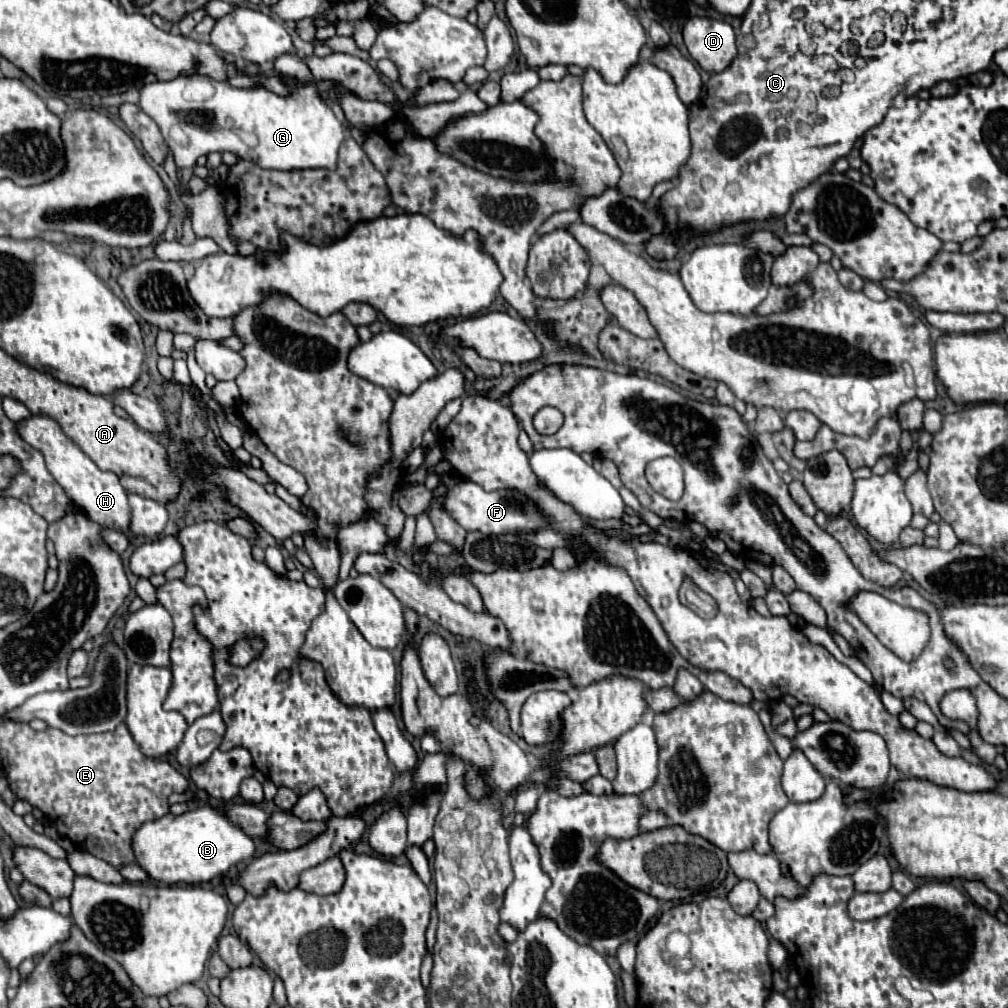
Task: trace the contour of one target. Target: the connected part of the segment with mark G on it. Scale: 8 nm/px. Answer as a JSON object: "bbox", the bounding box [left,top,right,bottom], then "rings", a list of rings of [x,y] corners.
{"bbox":[140,74,344,170],"rings":[[[194,74],[194,76],[178,76],[178,78],[168,80],[168,82],[152,82],[152,84],[146,84],[146,86],[140,90],[140,108],[158,124],[158,128],[160,128],[160,132],[162,132],[166,144],[168,144],[170,150],[174,152],[174,160],[176,160],[176,166],[178,166],[178,168],[192,168],[192,166],[196,166],[198,156],[202,156],[202,154],[226,152],[226,150],[230,150],[230,152],[238,154],[238,158],[258,162],[260,168],[270,168],[270,170],[306,170],[306,168],[328,168],[328,170],[334,170],[334,168],[336,168],[336,158],[338,158],[338,148],[340,148],[340,144],[342,144],[342,140],[344,140],[344,128],[342,128],[342,124],[336,120],[336,116],[334,116],[334,112],[330,110],[330,106],[328,106],[326,102],[322,102],[322,98],[318,96],[318,92],[316,92],[312,86],[302,86],[302,84],[296,82],[296,80],[290,80],[290,82],[298,84],[298,88],[296,88],[290,96],[282,98],[282,96],[276,96],[276,94],[264,90],[264,88],[252,88],[252,90],[234,88],[234,86],[230,86],[230,84],[226,84],[226,82],[216,82],[216,80],[208,78],[208,76],[198,76],[198,74]]]}

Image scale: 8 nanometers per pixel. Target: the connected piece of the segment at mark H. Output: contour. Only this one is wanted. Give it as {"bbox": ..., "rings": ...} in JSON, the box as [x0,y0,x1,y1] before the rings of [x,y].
{"bbox":[16,416,130,534],"rings":[[[30,416],[16,424],[18,434],[34,448],[44,454],[46,468],[54,476],[54,480],[64,488],[66,496],[74,502],[78,510],[82,510],[90,520],[98,522],[102,528],[122,530],[122,534],[130,534],[130,504],[128,494],[120,486],[120,480],[114,472],[100,470],[54,422],[50,416]]]}

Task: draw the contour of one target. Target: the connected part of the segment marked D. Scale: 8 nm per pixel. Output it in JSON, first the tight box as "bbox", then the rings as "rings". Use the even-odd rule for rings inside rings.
{"bbox":[682,16,736,72],"rings":[[[694,16],[682,28],[682,36],[690,56],[706,72],[722,72],[736,56],[736,36],[724,20]]]}

